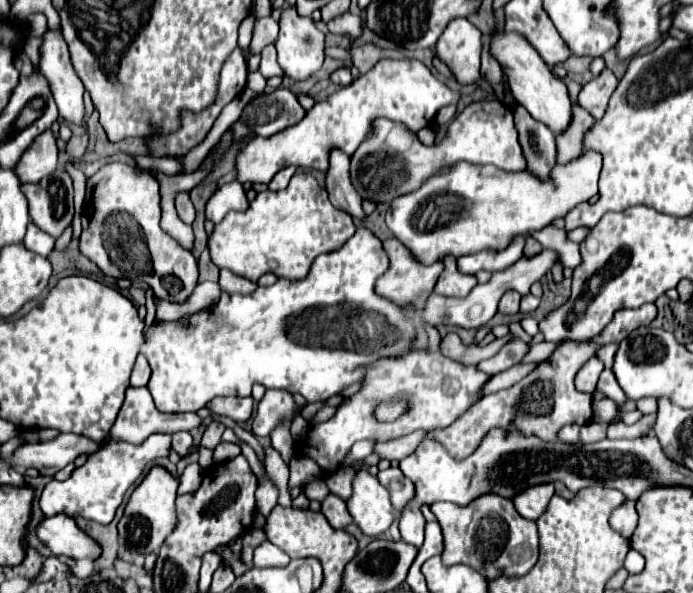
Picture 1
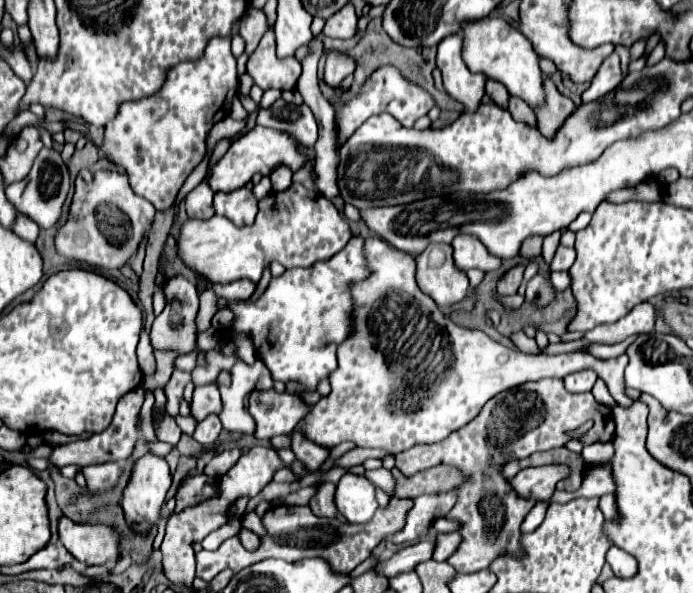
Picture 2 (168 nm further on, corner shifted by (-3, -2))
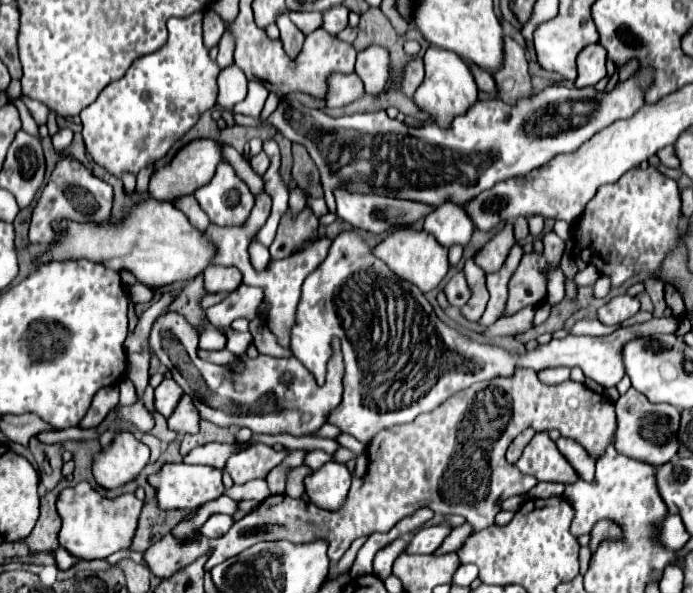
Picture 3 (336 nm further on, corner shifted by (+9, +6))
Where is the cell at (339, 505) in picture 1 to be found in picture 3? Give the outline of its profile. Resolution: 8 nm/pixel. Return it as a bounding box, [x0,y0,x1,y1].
[286,465,312,499]

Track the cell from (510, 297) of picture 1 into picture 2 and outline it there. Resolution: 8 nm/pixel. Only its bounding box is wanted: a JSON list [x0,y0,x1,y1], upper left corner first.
[498,265,524,295]

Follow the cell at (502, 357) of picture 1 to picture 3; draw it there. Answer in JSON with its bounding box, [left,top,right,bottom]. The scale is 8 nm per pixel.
[572,319,620,335]

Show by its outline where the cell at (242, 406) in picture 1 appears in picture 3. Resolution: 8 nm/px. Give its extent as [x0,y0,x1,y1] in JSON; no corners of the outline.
[154,379,182,417]

